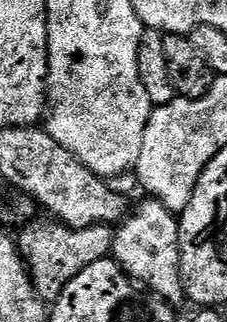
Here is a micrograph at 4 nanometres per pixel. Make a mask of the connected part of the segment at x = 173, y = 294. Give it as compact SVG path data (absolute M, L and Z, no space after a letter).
M144 201L148 202L140 202L137 206L135 203L128 217L115 227L110 257L133 283L144 285L160 300L173 304L182 298L184 284L180 275L180 224L177 215L160 202Z

